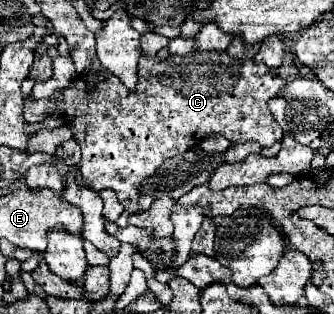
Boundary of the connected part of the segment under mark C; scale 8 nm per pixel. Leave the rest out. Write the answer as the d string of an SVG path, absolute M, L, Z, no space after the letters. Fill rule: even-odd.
M195 50L187 56L169 56L165 60L157 56L141 56L137 78L139 80L135 90L129 92L125 88L119 88L119 80L115 80L115 76L109 70L101 68L99 72L79 74L71 82L71 86L67 86L59 94L57 100L33 100L31 96L25 96L23 104L23 116L27 122L41 122L53 114L61 114L65 118L67 126L71 126L75 142L81 148L83 184L93 188L95 192L111 188L129 214L139 212L137 200L143 180L155 174L163 160L187 152L209 134L223 134L229 142L253 140L259 142L259 146L273 146L277 140L283 138L279 124L271 118L267 102L283 90L285 80L279 78L279 74L267 68L263 62L231 58L227 52L217 50Z

